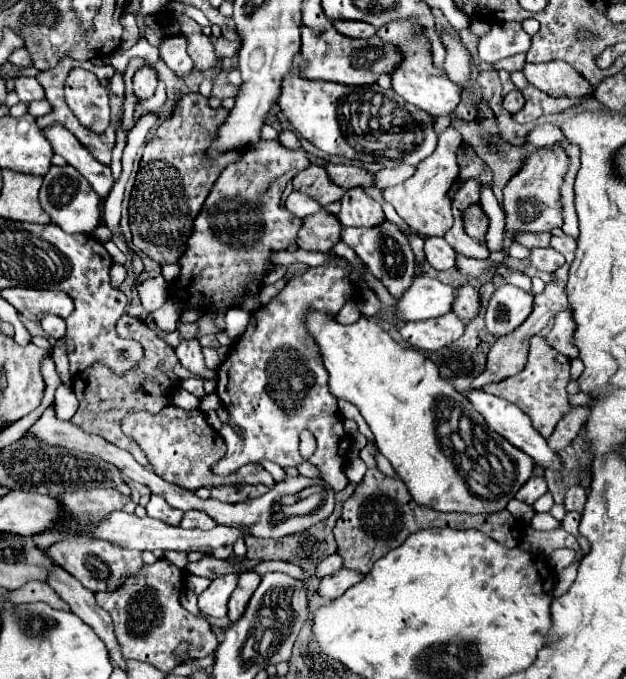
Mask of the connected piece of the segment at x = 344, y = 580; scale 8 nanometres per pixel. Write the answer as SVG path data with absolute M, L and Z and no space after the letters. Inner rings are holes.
M340 569L324 579L320 579L320 587L318 587L318 597L332 601L338 599L342 593L346 593L352 585L360 583L364 579L362 573L358 571L350 571L350 569Z

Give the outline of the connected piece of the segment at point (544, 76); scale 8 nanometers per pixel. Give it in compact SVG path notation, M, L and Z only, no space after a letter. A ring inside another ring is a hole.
M564 61L550 63L526 63L524 75L528 83L536 85L550 97L584 97L592 95L594 87Z

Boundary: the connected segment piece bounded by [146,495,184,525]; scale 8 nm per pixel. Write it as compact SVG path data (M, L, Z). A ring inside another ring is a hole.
M152 495L152 499L148 501L146 509L148 509L148 515L150 515L150 517L162 519L162 521L168 523L168 525L178 525L180 519L184 517L184 511L174 509L174 507L168 505L166 499L160 497L160 495Z

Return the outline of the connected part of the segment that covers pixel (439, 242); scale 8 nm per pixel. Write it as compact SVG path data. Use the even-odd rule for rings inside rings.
M428 237L424 245L424 255L426 261L436 269L436 271L446 271L454 267L454 249L442 239L442 237Z

